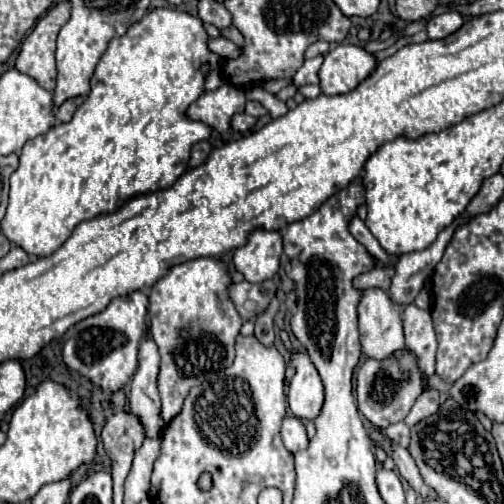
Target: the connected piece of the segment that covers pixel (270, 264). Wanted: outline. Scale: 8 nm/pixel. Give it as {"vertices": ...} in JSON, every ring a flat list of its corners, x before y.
{"vertices":[[255,229,247,243,235,249,233,265,251,283,271,279,279,271,279,257,283,253,283,239,279,231]]}

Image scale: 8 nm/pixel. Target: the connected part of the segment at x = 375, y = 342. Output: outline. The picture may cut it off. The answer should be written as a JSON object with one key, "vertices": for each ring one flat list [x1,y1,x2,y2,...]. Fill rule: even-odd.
{"vertices":[[365,289,359,303,361,347,369,359,387,359,397,351,405,351,401,327,403,307,395,305,383,289]]}

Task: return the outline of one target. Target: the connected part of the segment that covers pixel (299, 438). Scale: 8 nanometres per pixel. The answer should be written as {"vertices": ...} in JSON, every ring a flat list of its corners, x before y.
{"vertices":[[293,415,283,419,281,439,283,439,283,445,287,447,287,451,291,451,291,453,297,453,297,451,301,451,301,449,305,449,309,445,305,425,301,423,301,419,297,419]]}

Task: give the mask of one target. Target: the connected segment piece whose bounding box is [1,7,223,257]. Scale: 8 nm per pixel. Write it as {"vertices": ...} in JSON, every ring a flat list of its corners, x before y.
{"vertices":[[157,7,133,23,123,37,111,39,91,77,91,91,73,119,25,143,19,169,11,175,9,207,1,221,5,237,29,255,45,257,55,253,81,221,115,211,117,201,171,187,187,171,189,149,211,135,209,125,185,115,187,107,205,93,201,67,209,65,217,71,223,63,223,57,213,53,207,43,205,23,177,7]]}

